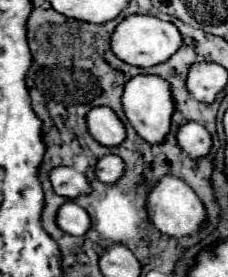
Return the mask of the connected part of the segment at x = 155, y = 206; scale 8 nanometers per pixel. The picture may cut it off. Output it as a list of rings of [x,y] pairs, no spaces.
[[[162,176],[158,184],[152,188],[152,192],[148,194],[144,206],[148,210],[152,224],[168,236],[190,236],[200,228],[200,224],[206,218],[200,198],[194,194],[194,190],[184,180],[176,176]]]

